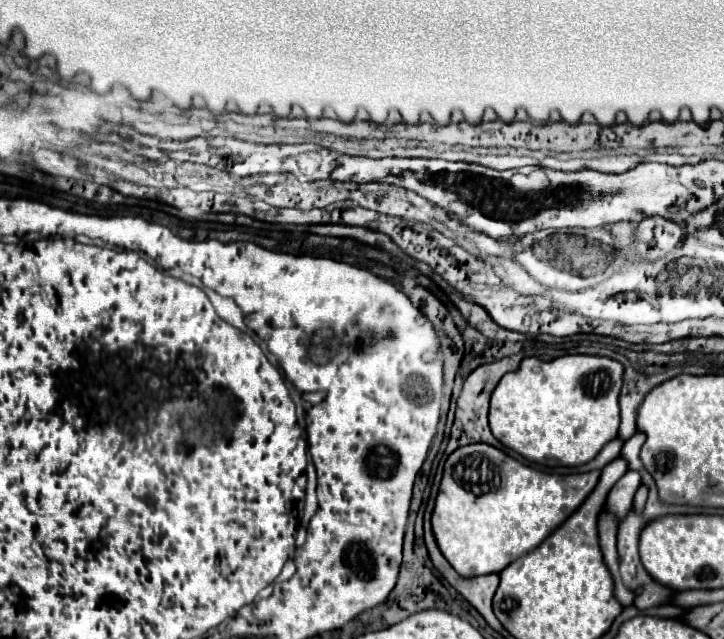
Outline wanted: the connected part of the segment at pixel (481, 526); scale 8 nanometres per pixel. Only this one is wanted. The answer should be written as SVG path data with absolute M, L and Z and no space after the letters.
M470 444L470 446L462 446L458 448L456 452L452 452L444 464L444 478L442 478L442 484L440 484L440 492L438 492L438 498L436 498L436 508L434 508L434 514L432 514L432 530L434 530L434 536L436 536L436 542L444 554L444 558L452 564L452 568L460 574L460 576L466 576L466 578L472 578L472 576L484 576L484 574L496 574L496 572L502 572L508 564L512 564L516 558L528 554L530 550L538 548L538 544L542 540L546 540L586 498L588 494L594 490L596 482L598 482L598 476L600 472L598 470L592 470L592 472L586 472L586 474L566 474L564 478L558 476L558 474L546 474L546 472L540 472L540 470L534 470L518 460L514 460L512 456L504 454L502 450L494 448L494 446L488 446L488 444Z

